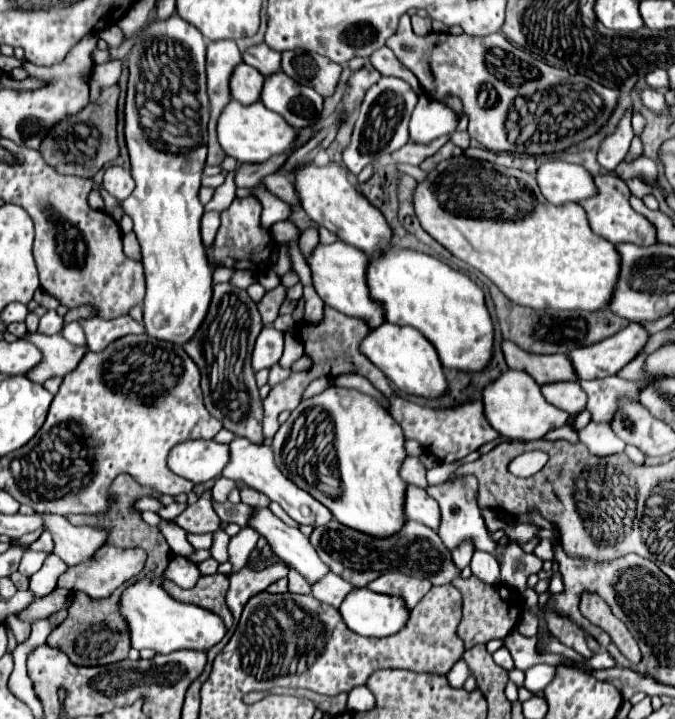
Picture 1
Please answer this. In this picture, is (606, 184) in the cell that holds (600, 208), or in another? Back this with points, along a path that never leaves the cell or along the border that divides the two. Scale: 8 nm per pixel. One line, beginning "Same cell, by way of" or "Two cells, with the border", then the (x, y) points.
Same cell, by way of (604, 196)

